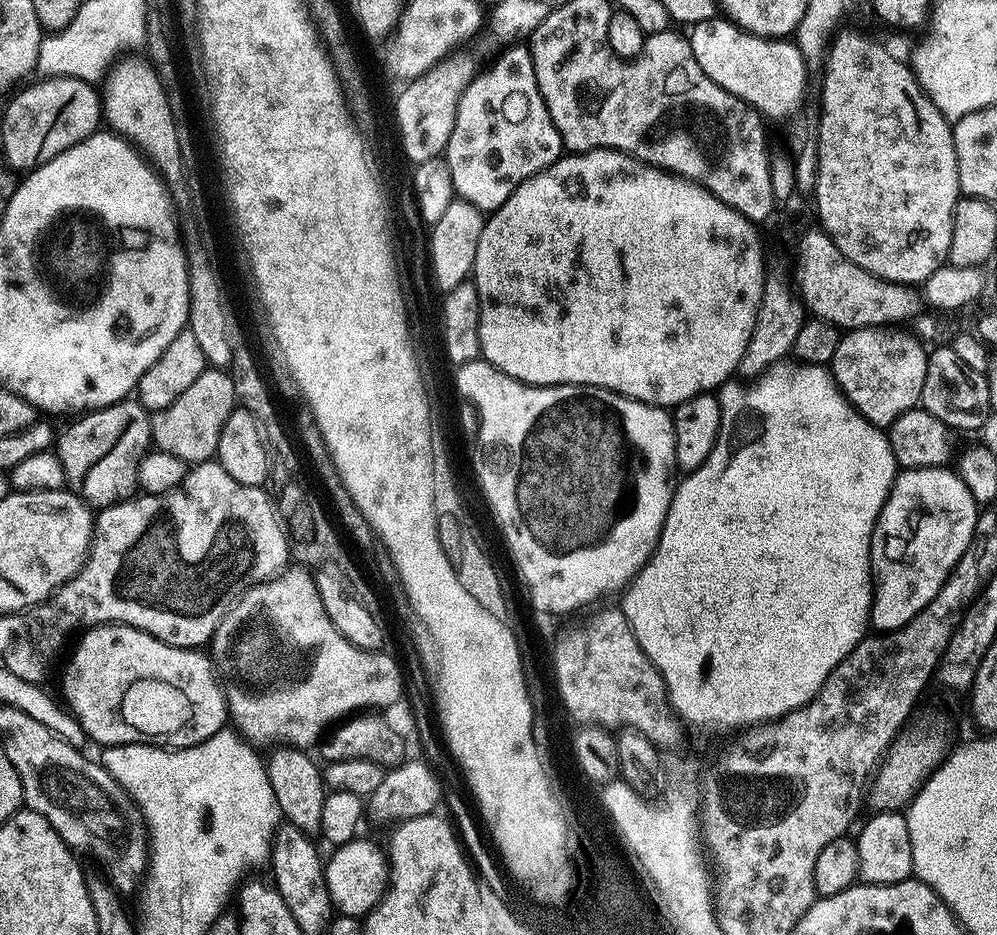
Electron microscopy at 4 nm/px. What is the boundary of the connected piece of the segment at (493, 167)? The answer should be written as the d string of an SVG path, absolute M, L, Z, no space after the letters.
M512 46L496 66L488 73L479 75L469 85L463 98L460 99L456 112L456 125L448 140L446 156L452 170L452 187L455 195L462 200L469 200L485 214L495 212L516 187L526 178L538 174L550 167L562 155L560 131L556 129L546 102L540 93L540 87L534 74L532 53L527 47Z

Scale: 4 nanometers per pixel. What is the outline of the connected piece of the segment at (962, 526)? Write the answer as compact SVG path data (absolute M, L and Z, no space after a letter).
M951 467L905 468L897 471L896 481L888 491L880 517L872 531L872 579L874 599L870 622L881 631L900 628L906 621L913 620L942 590L948 581L953 566L970 546L976 529L978 505L964 480Z

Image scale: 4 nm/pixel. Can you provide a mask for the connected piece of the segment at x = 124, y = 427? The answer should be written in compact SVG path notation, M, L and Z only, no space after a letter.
M131 399L83 413L58 436L58 455L64 467L65 481L69 485L80 484L80 499L96 510L119 504L137 491L140 464L152 444L150 413Z

